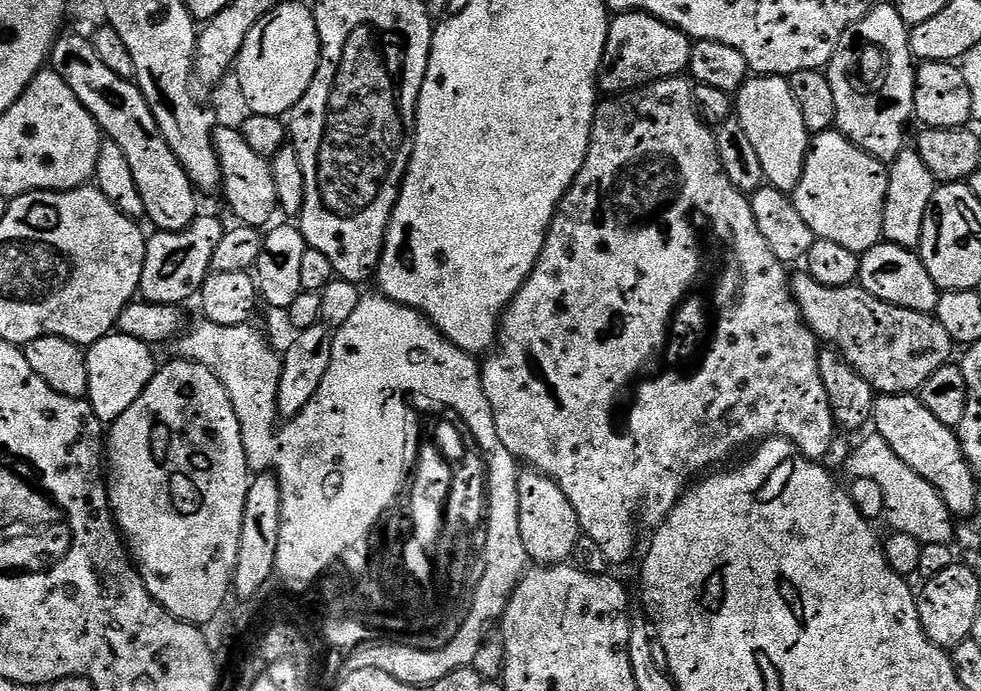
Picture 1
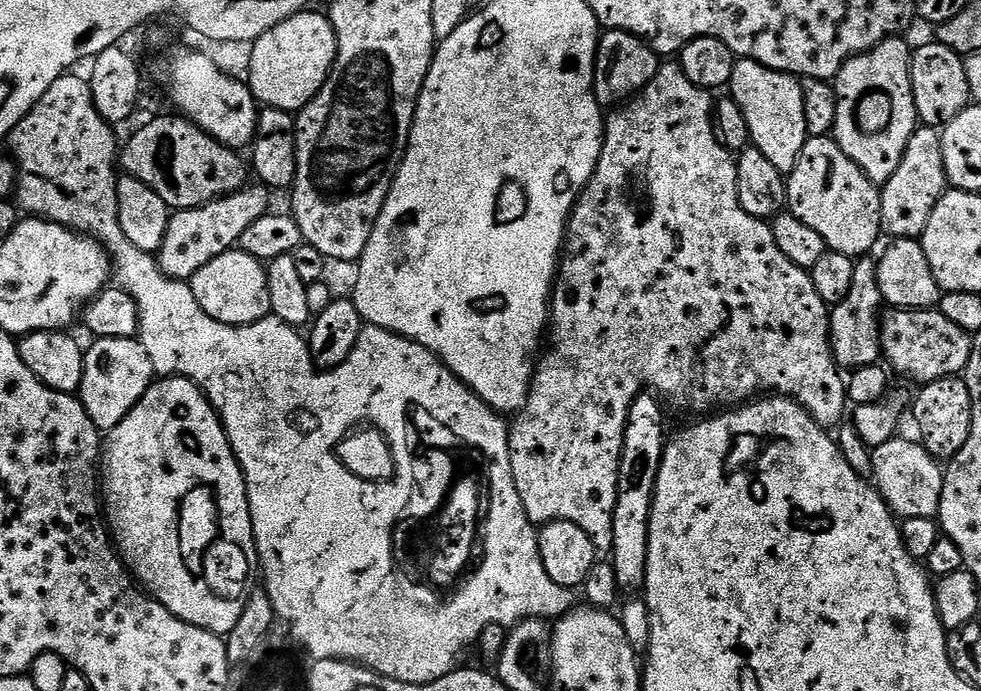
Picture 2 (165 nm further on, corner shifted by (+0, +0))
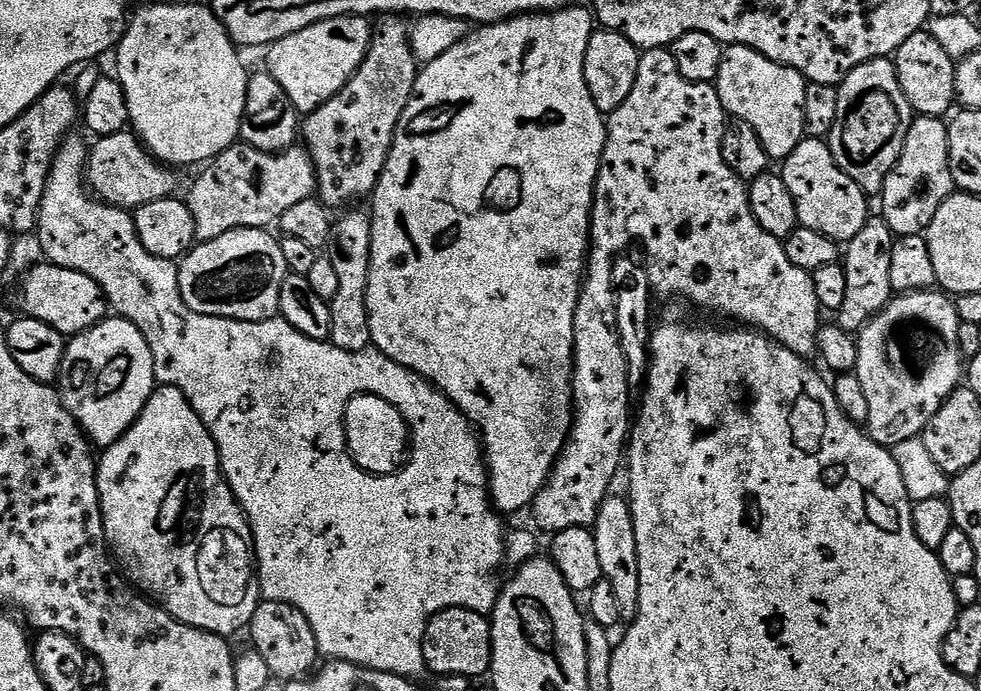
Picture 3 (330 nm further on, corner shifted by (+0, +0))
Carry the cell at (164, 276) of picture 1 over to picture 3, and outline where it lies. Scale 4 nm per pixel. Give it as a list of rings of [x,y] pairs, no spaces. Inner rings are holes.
[[[237,142],[201,172],[204,173],[186,195],[190,214],[194,214],[196,239],[200,242],[222,238],[222,234],[239,228],[271,229],[286,210],[313,199],[317,191],[312,159],[300,146],[287,148],[285,152],[263,152]]]

